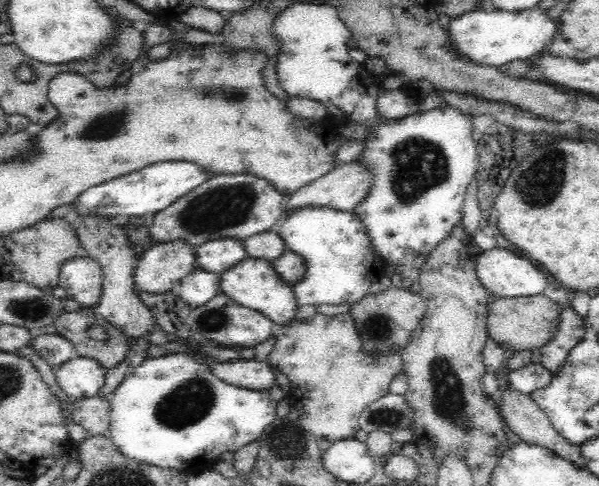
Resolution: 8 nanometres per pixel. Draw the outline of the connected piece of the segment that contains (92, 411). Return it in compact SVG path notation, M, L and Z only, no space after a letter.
M100 396L74 400L73 421L88 431L99 435L110 427L110 402Z

